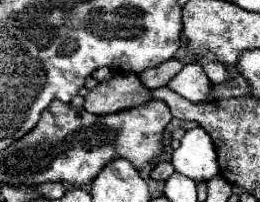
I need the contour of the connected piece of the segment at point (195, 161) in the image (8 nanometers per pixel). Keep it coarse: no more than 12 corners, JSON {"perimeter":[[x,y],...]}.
{"perimeter":[[186,132],[171,162],[195,182],[219,174],[211,137]]}

